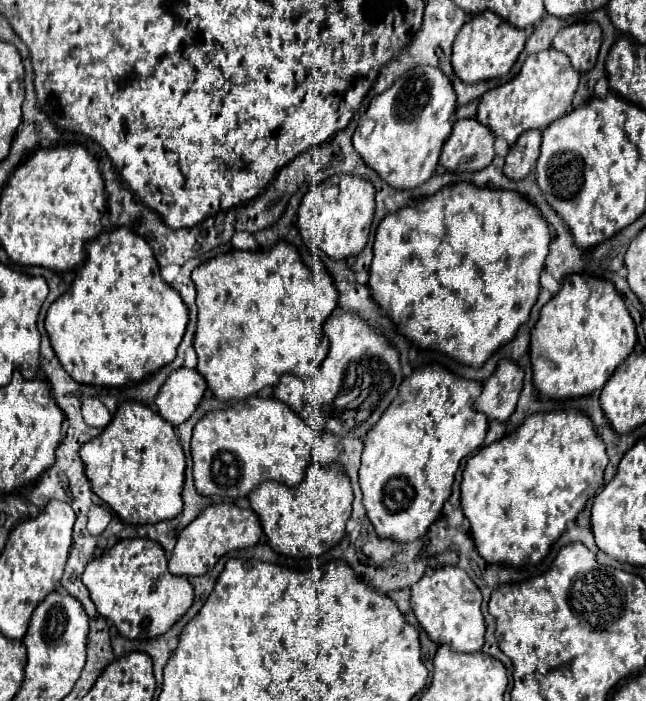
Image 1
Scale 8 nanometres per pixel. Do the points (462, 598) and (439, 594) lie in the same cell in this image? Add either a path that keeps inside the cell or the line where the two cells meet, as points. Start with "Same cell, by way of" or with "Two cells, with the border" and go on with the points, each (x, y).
Same cell, by way of (450, 596)

